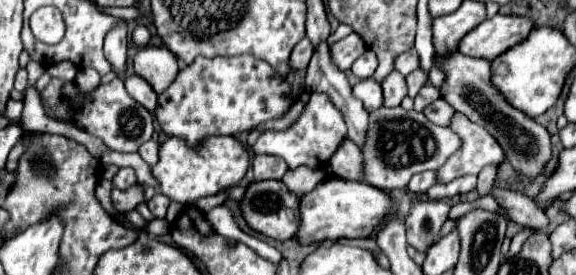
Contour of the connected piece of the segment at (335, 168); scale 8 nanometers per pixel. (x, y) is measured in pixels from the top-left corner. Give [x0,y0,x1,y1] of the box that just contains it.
[327,139,363,181]

